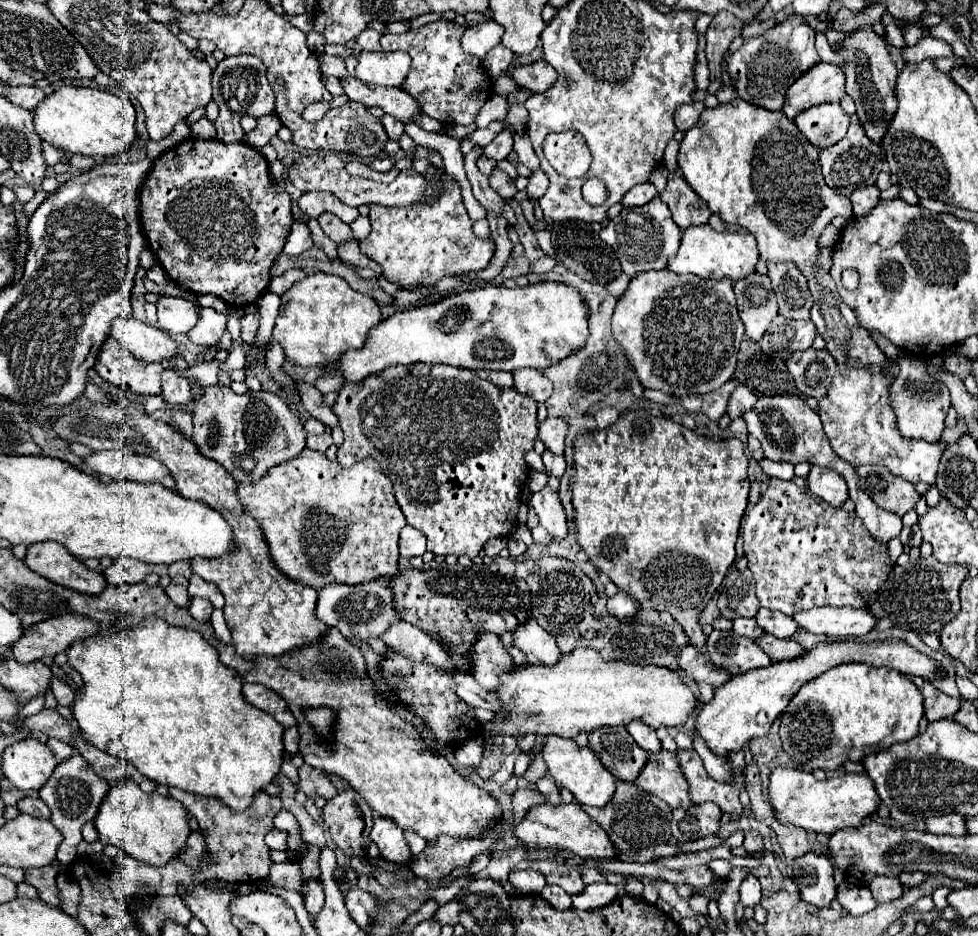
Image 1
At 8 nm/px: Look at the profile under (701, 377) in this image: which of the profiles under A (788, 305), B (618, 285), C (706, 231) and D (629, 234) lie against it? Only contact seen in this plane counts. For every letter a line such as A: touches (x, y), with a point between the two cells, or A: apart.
A: apart
B: touches (627, 287)
C: touches (699, 276)
D: touches (649, 270)

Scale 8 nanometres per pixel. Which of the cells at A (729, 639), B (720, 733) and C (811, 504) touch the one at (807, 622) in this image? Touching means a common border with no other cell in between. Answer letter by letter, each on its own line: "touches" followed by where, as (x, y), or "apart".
A: apart
B: touches (848, 637)
C: touches (829, 606)

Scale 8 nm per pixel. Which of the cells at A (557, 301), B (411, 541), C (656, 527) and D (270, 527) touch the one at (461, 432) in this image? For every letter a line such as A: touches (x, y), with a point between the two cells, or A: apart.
A: touches (410, 365)
B: touches (421, 532)
C: apart
D: touches (385, 474)

